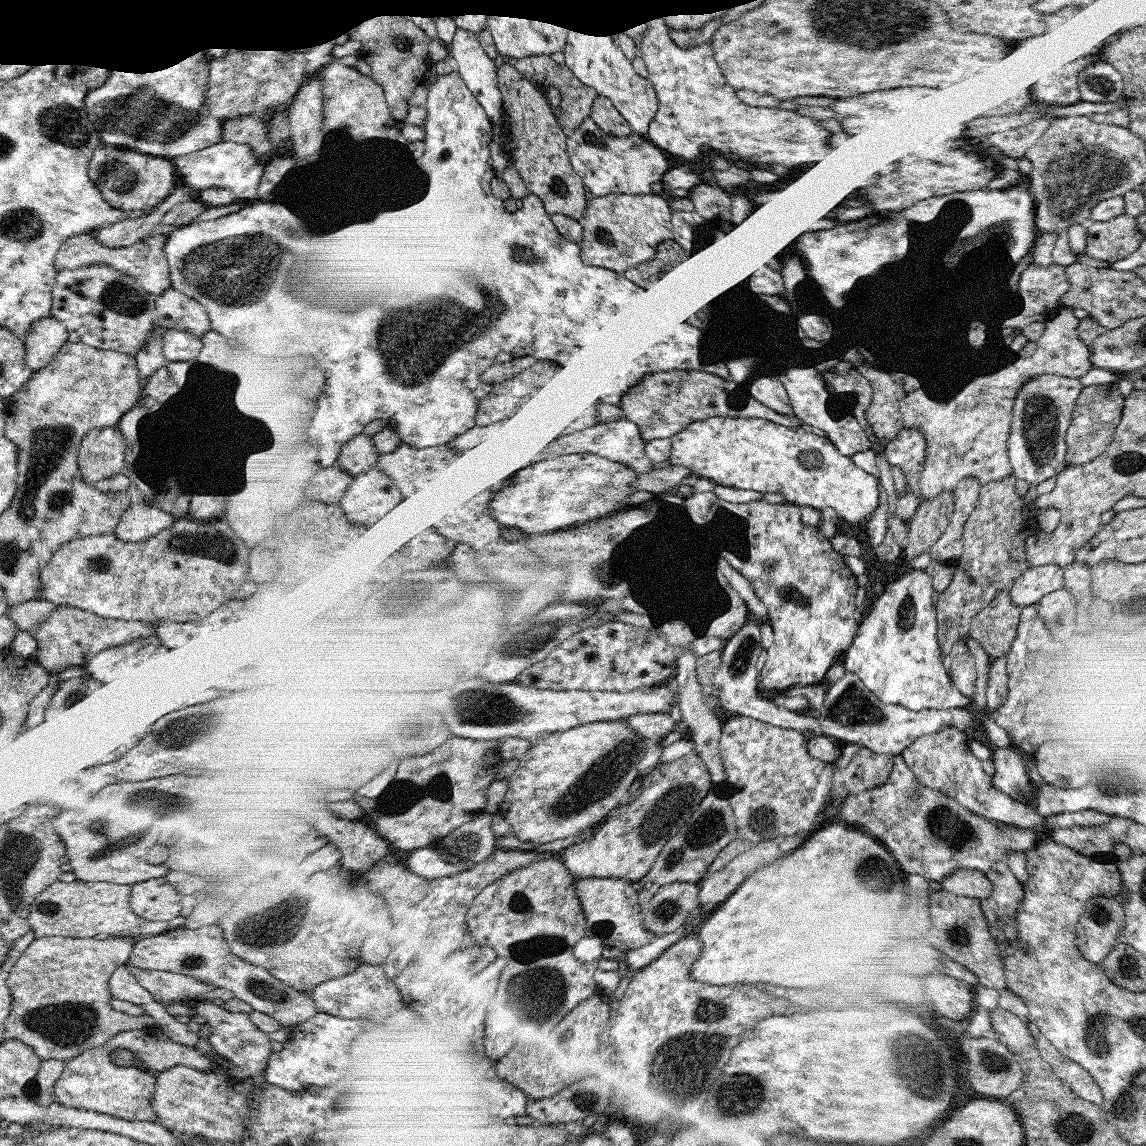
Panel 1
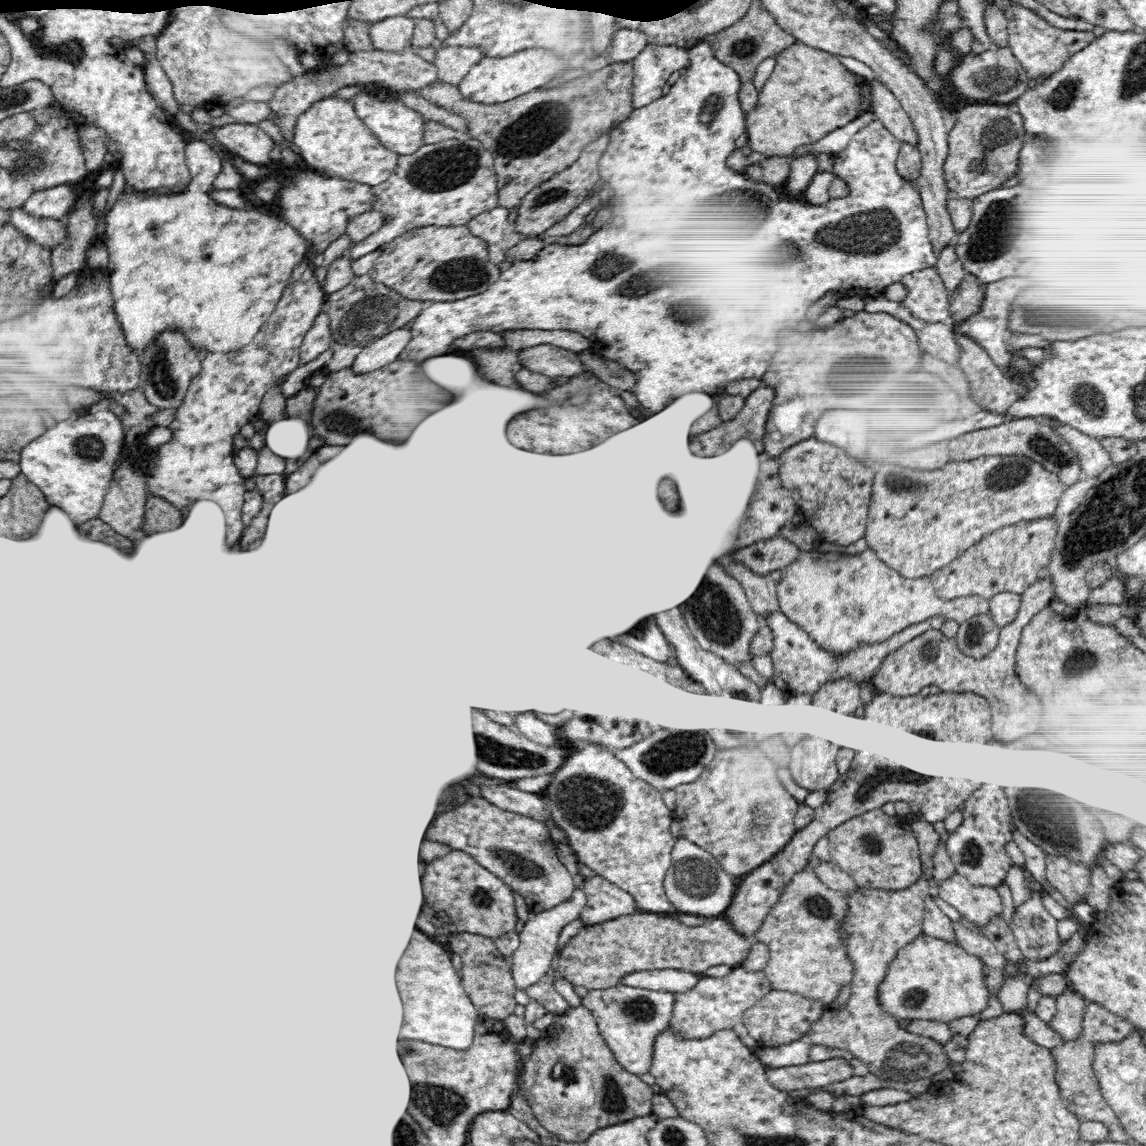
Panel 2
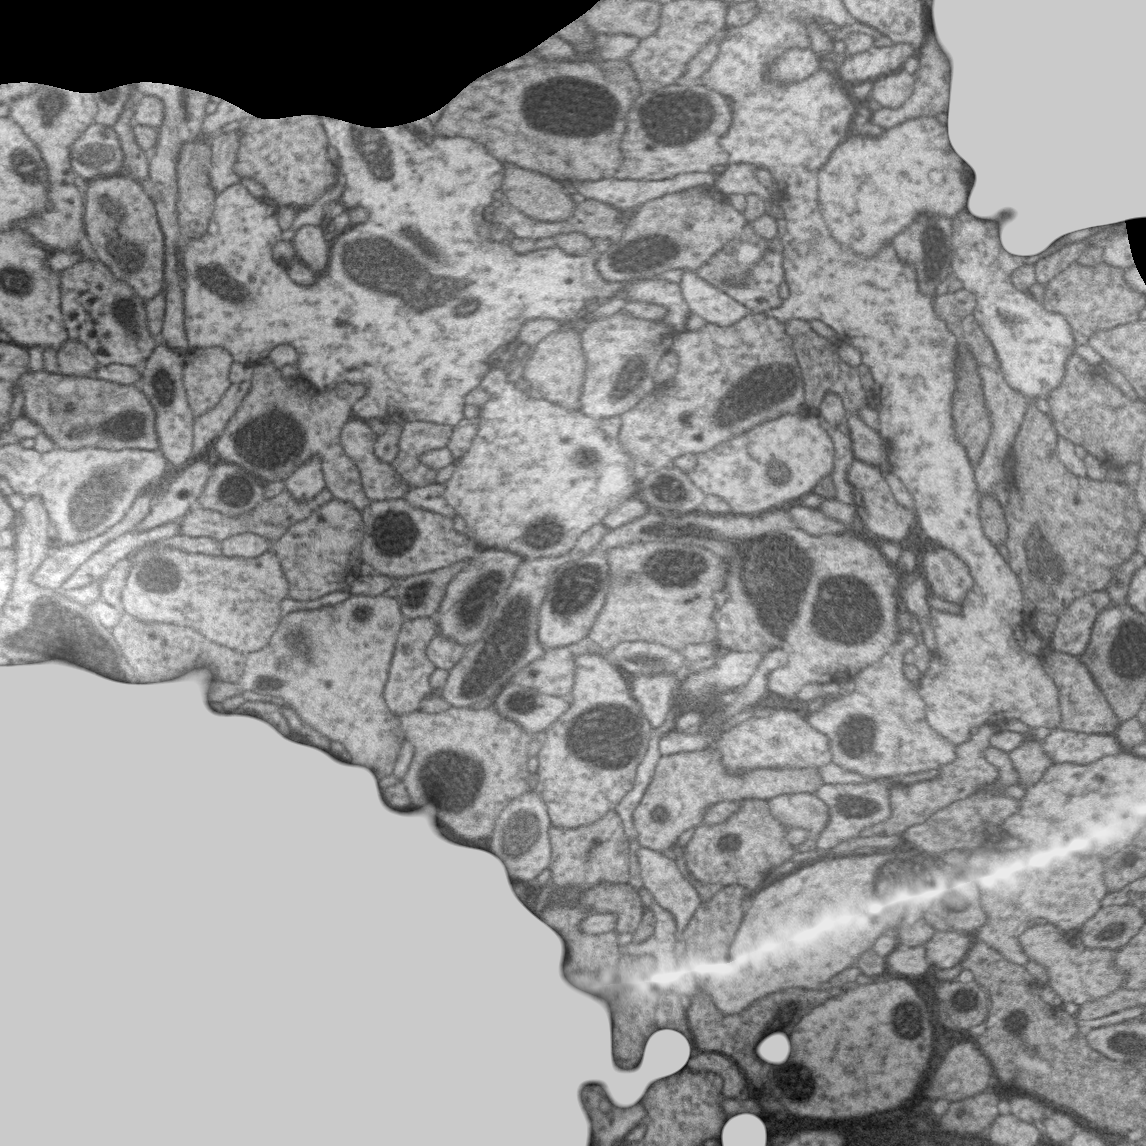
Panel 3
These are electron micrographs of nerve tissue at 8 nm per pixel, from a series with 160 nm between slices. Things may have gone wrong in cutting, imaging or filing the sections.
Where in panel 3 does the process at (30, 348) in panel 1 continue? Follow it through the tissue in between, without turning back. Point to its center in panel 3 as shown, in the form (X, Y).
(73, 361)

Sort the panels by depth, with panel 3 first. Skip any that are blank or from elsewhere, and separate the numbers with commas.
3, 2, 1

